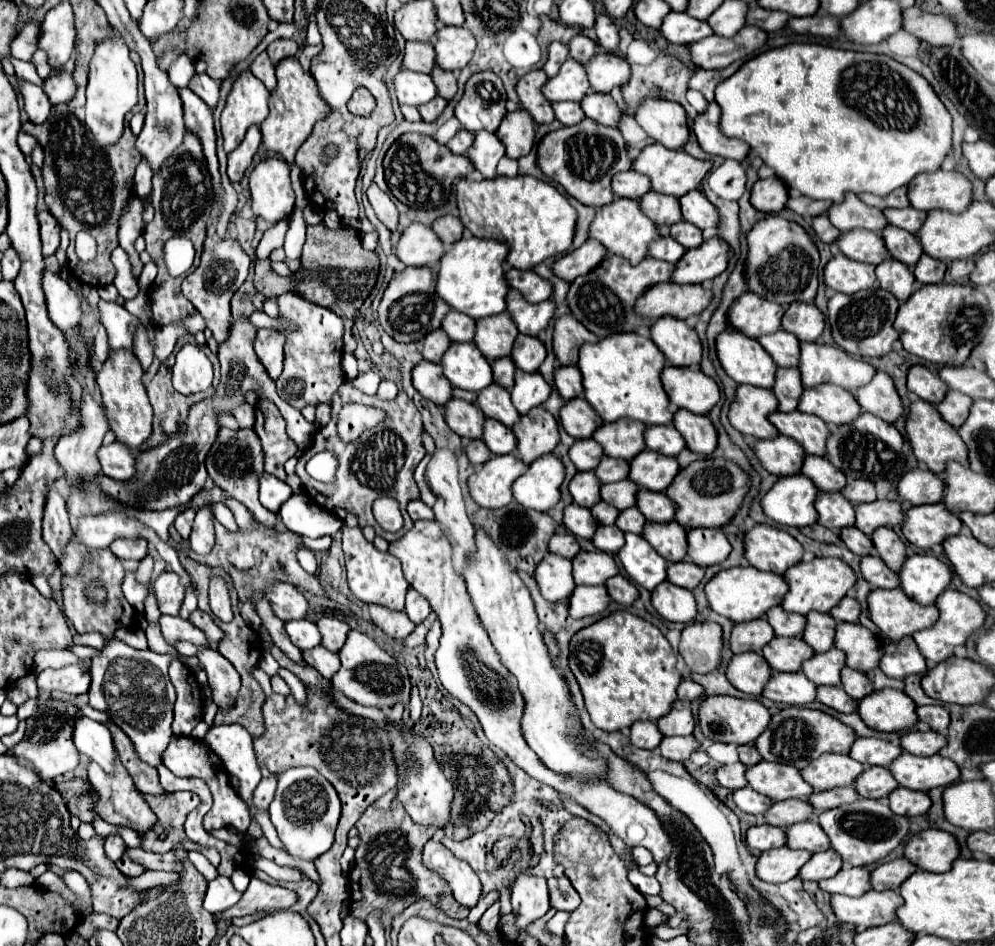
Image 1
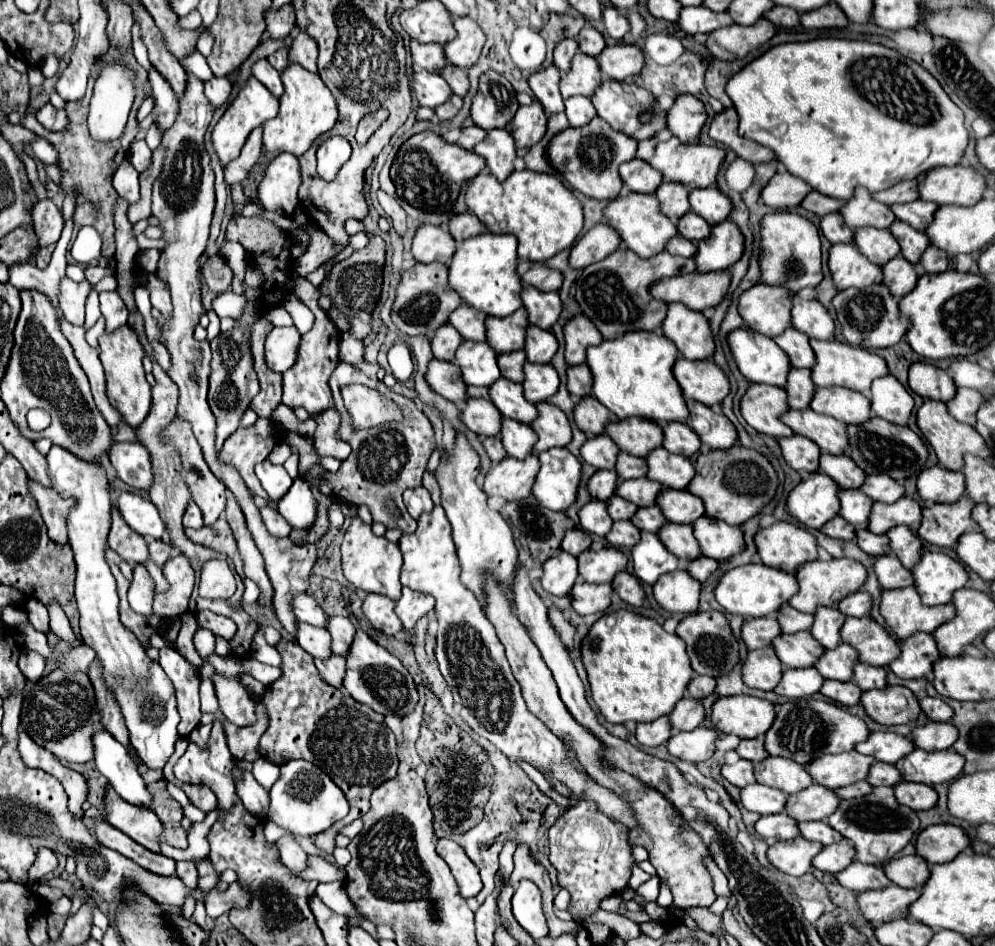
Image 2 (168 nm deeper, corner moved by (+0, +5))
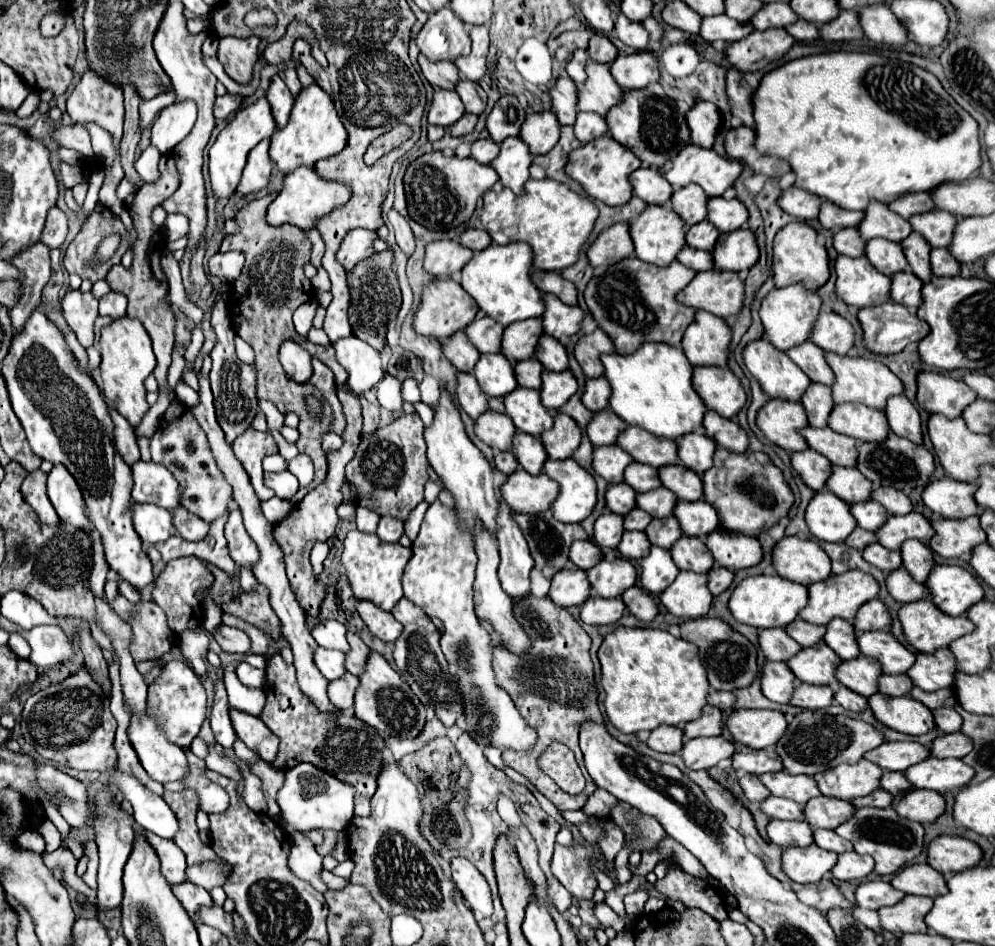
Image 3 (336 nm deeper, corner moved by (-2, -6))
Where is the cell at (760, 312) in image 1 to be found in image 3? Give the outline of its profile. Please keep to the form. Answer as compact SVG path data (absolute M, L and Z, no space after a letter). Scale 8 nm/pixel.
M803 284L785 286L785 288L773 288L761 302L759 318L763 322L763 338L769 340L777 350L785 350L791 346L797 346L807 340L809 330L819 314L821 298L817 292L809 292L803 288Z

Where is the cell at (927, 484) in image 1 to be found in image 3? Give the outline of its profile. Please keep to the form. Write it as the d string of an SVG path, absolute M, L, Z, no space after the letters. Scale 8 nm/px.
M941 478L923 490L923 502L931 512L943 518L969 518L977 510L977 504L973 500L975 490L977 484Z

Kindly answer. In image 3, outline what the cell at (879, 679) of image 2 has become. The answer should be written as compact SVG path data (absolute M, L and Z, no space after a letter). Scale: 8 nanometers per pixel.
M881 674L879 676L879 694L905 696L905 694L909 694L911 688L913 688L913 684L911 684L911 680L907 680L905 674L895 674L895 676Z

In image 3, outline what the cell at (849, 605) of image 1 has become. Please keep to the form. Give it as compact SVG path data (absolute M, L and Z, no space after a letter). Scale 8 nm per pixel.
M879 598L869 600L867 604L863 604L863 608L859 608L853 626L857 632L867 632L867 630L887 630L891 624L887 606L883 606L883 602Z

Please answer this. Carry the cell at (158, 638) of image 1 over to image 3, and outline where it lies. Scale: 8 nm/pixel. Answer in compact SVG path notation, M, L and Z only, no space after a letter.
M119 580L119 592L135 606L135 604L139 604L143 598L141 598L141 592L135 588L135 586L131 586L131 584L127 584L125 580Z

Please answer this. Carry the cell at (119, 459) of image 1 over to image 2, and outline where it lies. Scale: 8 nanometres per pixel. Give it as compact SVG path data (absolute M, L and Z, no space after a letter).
M115 443L109 459L123 483L145 491L153 485L151 455L141 443Z

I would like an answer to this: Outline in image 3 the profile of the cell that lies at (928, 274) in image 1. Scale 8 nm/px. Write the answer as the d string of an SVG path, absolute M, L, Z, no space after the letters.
M933 248L931 250L931 270L935 276L957 276L959 262L953 260L947 248Z

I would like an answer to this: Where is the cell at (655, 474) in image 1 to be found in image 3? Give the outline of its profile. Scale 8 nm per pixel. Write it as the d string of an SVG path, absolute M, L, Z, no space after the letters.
M671 464L659 468L659 480L679 500L699 500L703 496L703 484L695 472L683 468L683 464Z

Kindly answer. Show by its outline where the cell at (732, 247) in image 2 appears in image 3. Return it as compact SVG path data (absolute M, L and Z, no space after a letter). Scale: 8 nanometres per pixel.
M741 228L721 234L711 256L717 270L727 270L727 272L749 270L759 258L755 234L751 230L741 230Z

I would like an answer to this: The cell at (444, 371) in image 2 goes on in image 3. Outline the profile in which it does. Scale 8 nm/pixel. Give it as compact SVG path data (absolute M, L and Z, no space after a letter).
M457 372L455 398L457 398L457 404L459 404L473 420L489 408L489 406L487 406L489 396L485 396L485 394L481 392L477 380L475 380L471 374Z

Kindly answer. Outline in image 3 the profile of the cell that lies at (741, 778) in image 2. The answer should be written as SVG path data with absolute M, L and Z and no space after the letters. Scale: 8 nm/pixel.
M745 774L739 778L739 784L745 792L745 796L751 800L751 802L763 802L767 796L769 796L769 790L761 784L761 780L755 776L755 774Z

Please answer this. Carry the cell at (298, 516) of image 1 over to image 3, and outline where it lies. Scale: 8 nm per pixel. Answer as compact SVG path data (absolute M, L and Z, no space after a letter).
M273 496L269 502L261 502L263 516L265 516L271 524L277 524L279 520L285 520L285 518L287 518L287 512L291 512L291 508L295 508L293 502L281 500L281 498L277 498L277 496Z

